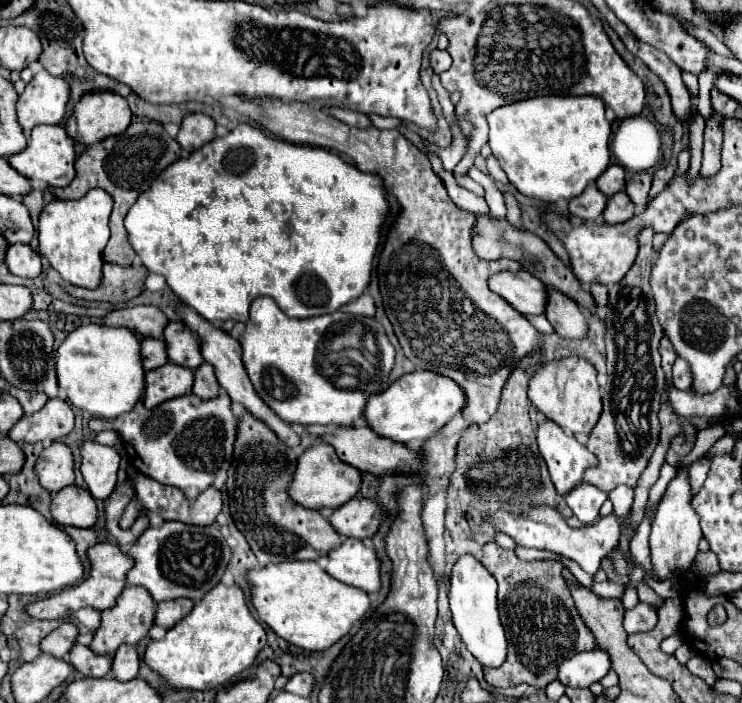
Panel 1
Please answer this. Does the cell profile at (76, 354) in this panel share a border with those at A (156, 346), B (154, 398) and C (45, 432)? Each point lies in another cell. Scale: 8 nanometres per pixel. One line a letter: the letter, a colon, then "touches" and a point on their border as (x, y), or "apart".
A: touches (141, 356)
B: touches (143, 386)
C: touches (67, 400)

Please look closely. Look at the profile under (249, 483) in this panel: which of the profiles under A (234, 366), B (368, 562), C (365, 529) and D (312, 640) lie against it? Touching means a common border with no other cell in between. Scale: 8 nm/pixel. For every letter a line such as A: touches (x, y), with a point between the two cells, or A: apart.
A: touches (269, 427)
B: touches (334, 548)
C: touches (335, 528)
D: touches (289, 560)

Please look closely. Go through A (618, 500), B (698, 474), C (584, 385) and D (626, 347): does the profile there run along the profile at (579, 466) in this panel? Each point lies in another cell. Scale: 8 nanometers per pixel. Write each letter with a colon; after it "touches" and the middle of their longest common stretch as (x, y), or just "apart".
A: apart
B: apart
C: touches (561, 426)
D: touches (591, 466)

